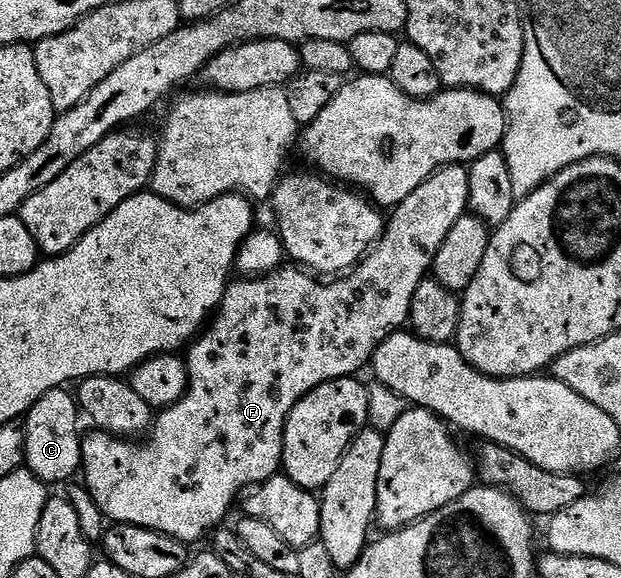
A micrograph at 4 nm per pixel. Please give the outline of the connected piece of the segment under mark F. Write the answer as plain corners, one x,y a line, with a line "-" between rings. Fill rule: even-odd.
463,164
445,166
427,178
425,184
421,184
421,188
414,190
407,199
390,211
391,218
389,214
385,222
383,237
379,239
371,253
346,276
339,276
334,280
320,280
308,273
306,269
287,264
262,278
243,278
235,283
232,281
224,289
223,299
219,301
219,309
210,319
209,325
186,347
185,361
189,385
185,396
181,400
177,400
177,404
166,406
164,410
158,411
154,415
153,425
142,440
117,438
113,434
102,432
91,432
91,435
86,435
83,438
81,478
88,492
93,496
93,500
97,500
103,517
115,524
156,530
162,534
168,534
170,538
194,544
198,538
206,539
212,531
224,525
223,517
230,512
235,497
237,497
237,502
244,492
250,491
260,482
268,482
272,476
280,473
283,465
283,429
287,423
287,413
310,390
317,388
322,382
332,382
338,378
350,378
358,375
360,373
358,370
366,362
368,365
374,359
375,349
391,334
400,333
408,325
413,304
413,292
417,292
417,284
421,284
421,280
428,277
433,266
433,259
437,256
441,244
445,244
445,236
449,236
449,228
453,228
453,224
457,224
457,220
461,220
464,214
468,213
469,176
467,172
468,167

